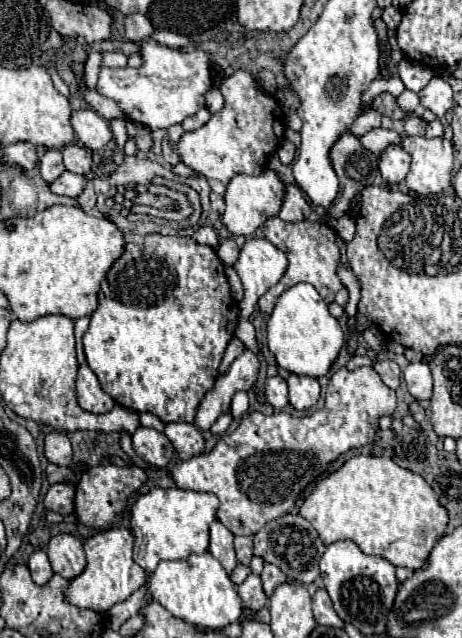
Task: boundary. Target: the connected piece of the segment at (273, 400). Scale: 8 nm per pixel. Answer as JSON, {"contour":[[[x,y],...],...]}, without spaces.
{"contour":[[[282,376],[266,378],[266,390],[264,392],[266,392],[268,402],[276,410],[282,410],[288,404],[288,386],[286,386],[286,380]]]}

